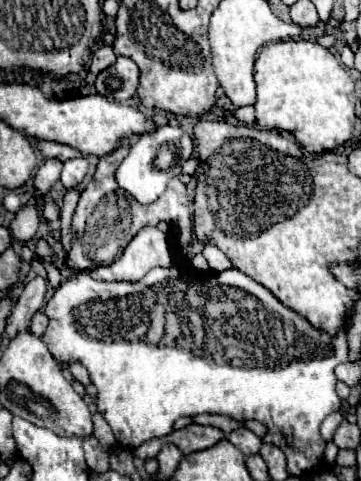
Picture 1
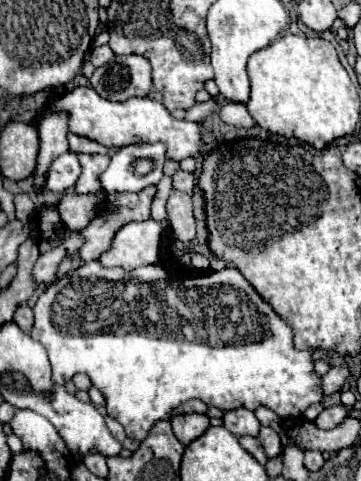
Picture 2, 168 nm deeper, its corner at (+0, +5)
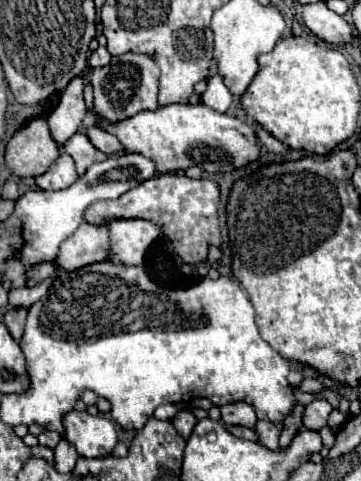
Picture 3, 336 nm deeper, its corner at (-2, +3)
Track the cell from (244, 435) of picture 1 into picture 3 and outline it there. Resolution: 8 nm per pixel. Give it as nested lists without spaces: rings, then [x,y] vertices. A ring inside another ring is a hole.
[[[230,402],[220,408],[222,410],[222,422],[226,426],[244,426],[244,428],[254,428],[258,422],[256,412],[252,406],[246,402]]]

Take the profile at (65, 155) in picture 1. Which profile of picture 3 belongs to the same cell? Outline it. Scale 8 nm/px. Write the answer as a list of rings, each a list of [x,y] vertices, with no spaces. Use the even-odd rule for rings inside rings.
[[[82,126],[80,128],[82,132],[86,132],[86,136],[88,136],[88,140],[94,144],[94,148],[98,148],[100,152],[104,152],[104,154],[108,154],[108,156],[112,156],[112,154],[120,154],[122,152],[122,144],[116,140],[116,136],[112,136],[112,134],[108,134],[106,130],[102,130],[102,128],[86,128],[86,126]]]

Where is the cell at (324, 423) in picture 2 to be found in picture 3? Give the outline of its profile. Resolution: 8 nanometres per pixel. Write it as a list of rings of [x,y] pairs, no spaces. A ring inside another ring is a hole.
[[[316,398],[312,404],[306,406],[304,412],[304,428],[308,430],[322,430],[324,426],[328,426],[328,416],[332,414],[332,406],[326,400]]]

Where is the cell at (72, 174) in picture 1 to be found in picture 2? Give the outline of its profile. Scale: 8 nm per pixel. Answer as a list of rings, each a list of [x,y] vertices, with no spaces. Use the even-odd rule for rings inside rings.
[[[74,152],[62,154],[50,164],[44,188],[50,192],[64,192],[76,184],[78,176],[80,176],[80,162],[76,154]]]

